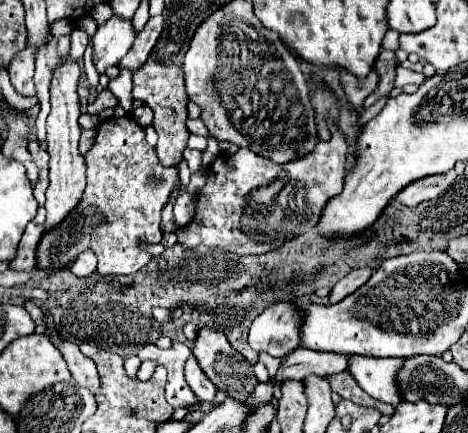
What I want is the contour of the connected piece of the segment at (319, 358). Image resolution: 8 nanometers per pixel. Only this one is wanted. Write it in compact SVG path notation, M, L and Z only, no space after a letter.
M297 348L291 352L279 366L275 382L281 384L285 378L297 378L303 380L309 374L319 374L319 376L329 376L347 370L351 356L343 354L333 354L333 352L313 352L307 348Z

